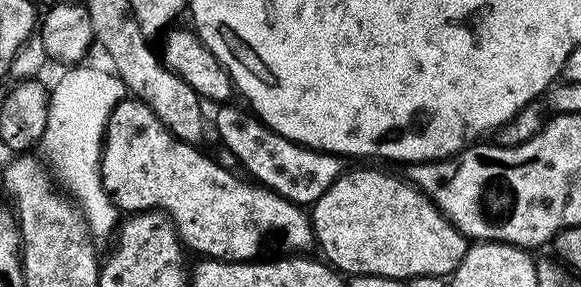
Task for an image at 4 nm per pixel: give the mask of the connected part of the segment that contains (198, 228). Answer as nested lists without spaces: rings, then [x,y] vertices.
[[[125,98],[112,111],[104,129],[104,147],[100,150],[100,181],[112,205],[124,214],[156,210],[172,221],[185,249],[214,260],[255,262],[277,254],[300,254],[313,247],[312,221],[299,204],[292,204],[243,175],[235,176],[228,168],[215,164],[195,144],[179,140],[150,110],[143,100]]]

